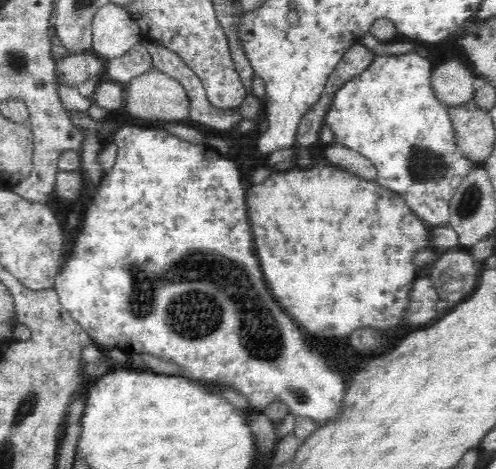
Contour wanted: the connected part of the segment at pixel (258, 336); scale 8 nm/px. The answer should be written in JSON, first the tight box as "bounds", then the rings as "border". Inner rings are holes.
{"bounds":[53,125,346,427],"border":[[[124,125],[113,141],[117,146],[116,162],[110,173],[106,173],[98,184],[98,192],[94,192],[90,206],[87,206],[82,232],[75,239],[76,246],[64,263],[64,268],[55,278],[53,288],[58,293],[61,305],[86,331],[86,334],[98,342],[98,346],[118,346],[128,354],[146,353],[172,360],[180,366],[182,377],[198,382],[204,380],[204,382],[226,384],[226,388],[233,388],[240,394],[244,394],[250,400],[250,406],[254,406],[254,410],[256,408],[264,410],[264,406],[268,406],[270,403],[282,402],[293,415],[300,414],[300,416],[312,418],[317,421],[320,427],[328,424],[328,420],[334,420],[340,413],[342,402],[344,402],[346,382],[342,380],[340,374],[324,364],[324,358],[318,352],[308,350],[308,346],[302,340],[302,332],[296,327],[295,320],[288,314],[284,314],[282,307],[268,294],[269,288],[266,288],[266,284],[262,280],[262,270],[258,266],[258,258],[256,258],[254,246],[252,246],[252,232],[250,232],[248,208],[246,208],[246,192],[244,192],[244,186],[240,184],[240,170],[234,161],[222,158],[214,143],[194,144],[162,129],[155,132],[155,130],[139,126]]]}

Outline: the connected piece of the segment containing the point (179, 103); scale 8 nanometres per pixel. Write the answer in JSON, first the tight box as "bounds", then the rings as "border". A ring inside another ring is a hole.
{"bounds":[123,67,191,123],"border":[[[155,67],[145,70],[140,76],[131,78],[125,84],[123,98],[125,110],[130,116],[143,119],[157,119],[158,122],[178,123],[188,118],[191,107],[187,92],[176,79],[160,72]]]}

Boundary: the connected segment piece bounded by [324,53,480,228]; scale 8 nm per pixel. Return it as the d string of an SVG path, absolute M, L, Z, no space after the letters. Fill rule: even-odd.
M416 53L377 56L366 70L335 92L324 120L324 125L332 129L334 143L352 148L370 159L377 170L376 182L400 195L428 228L449 225L453 193L464 176L480 165L460 154L448 116L449 106L436 99L432 92L432 72L431 62Z

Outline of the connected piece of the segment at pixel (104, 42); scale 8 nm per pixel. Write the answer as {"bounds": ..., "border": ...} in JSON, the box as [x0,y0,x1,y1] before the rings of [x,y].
{"bounds":[91,3,140,60],"border":[[[109,3],[100,8],[96,12],[92,24],[92,42],[91,49],[96,57],[104,58],[104,60],[114,59],[126,55],[135,44],[140,43],[140,28],[128,13],[123,10],[123,7]]]}

